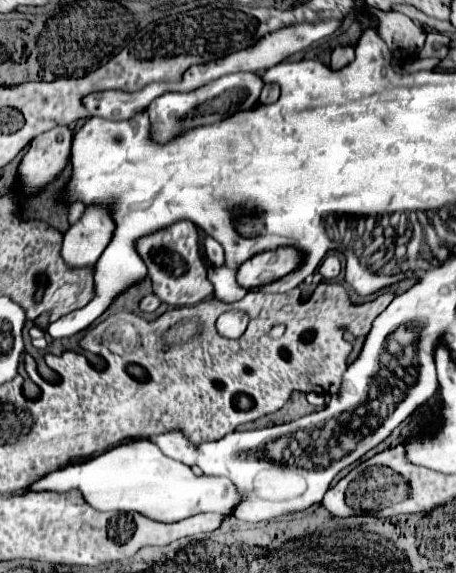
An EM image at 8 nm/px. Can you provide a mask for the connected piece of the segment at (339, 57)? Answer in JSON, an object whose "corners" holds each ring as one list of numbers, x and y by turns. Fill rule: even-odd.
{"corners":[[337,46,337,48,331,52,331,68,337,70,337,68,349,64,353,58,355,58,355,52,353,52,351,46]]}

